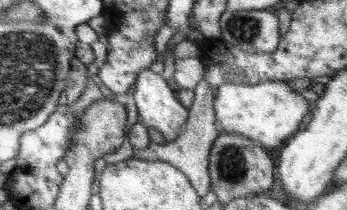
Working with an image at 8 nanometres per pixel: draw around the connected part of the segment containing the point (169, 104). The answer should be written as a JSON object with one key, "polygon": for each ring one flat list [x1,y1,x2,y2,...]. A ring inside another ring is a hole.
{"polygon":[[151,68,140,70,133,100,138,108,139,121,161,132,166,141,175,140,181,133,188,110,181,105,177,93,171,90,161,74]]}

